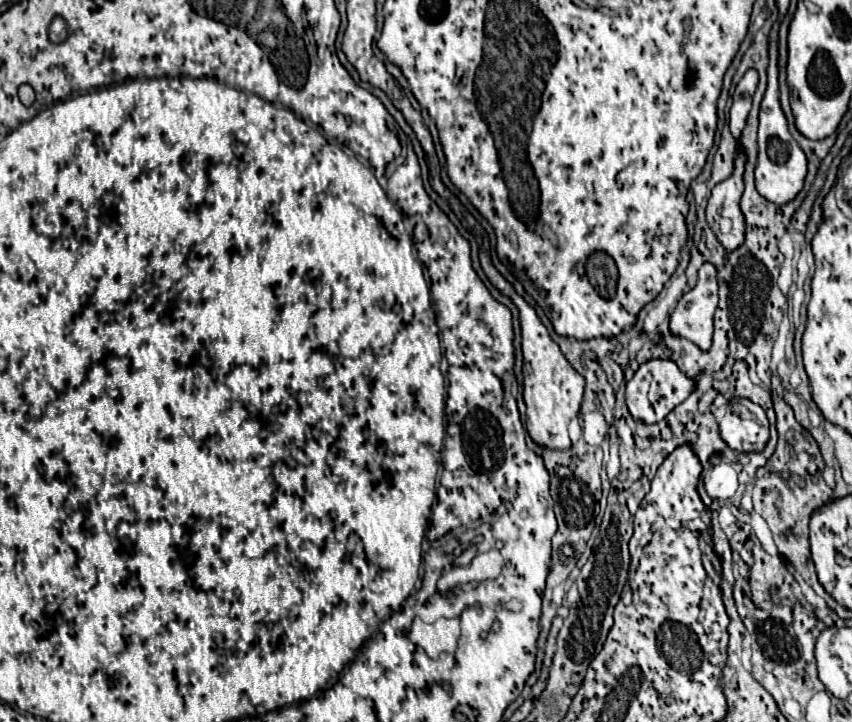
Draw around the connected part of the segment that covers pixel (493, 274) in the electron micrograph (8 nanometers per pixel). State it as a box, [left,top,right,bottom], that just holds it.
[479,241,585,449]

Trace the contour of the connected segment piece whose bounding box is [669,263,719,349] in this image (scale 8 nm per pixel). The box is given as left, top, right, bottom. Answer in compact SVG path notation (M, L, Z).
M703 263L697 285L681 297L671 315L669 327L673 335L687 337L701 349L709 349L717 301L717 269L711 263Z

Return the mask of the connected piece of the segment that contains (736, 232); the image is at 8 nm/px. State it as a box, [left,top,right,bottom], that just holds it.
[707,173,745,251]

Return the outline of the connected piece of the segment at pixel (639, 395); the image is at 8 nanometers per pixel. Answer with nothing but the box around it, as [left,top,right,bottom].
[625,359,695,423]

